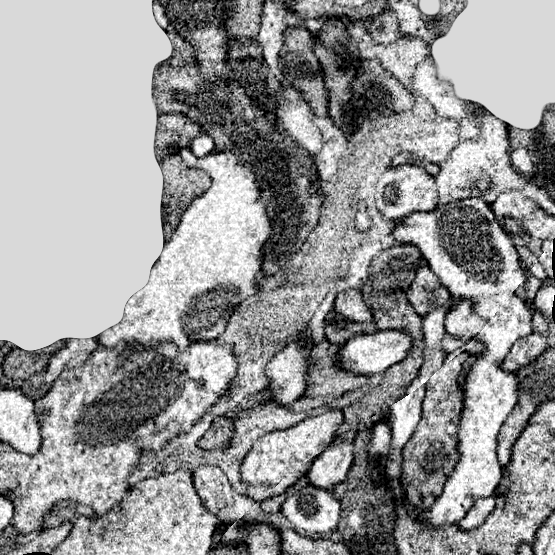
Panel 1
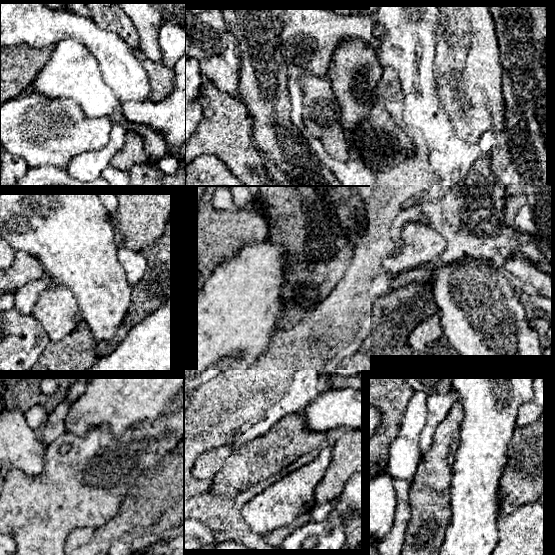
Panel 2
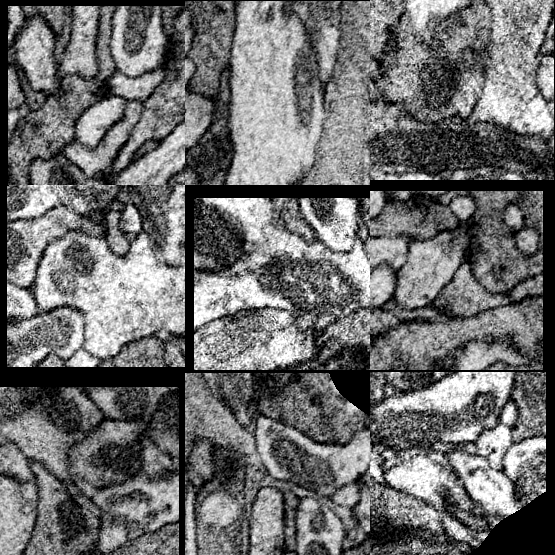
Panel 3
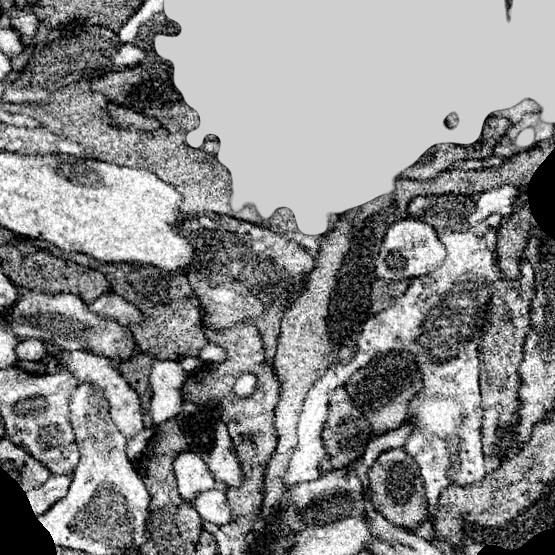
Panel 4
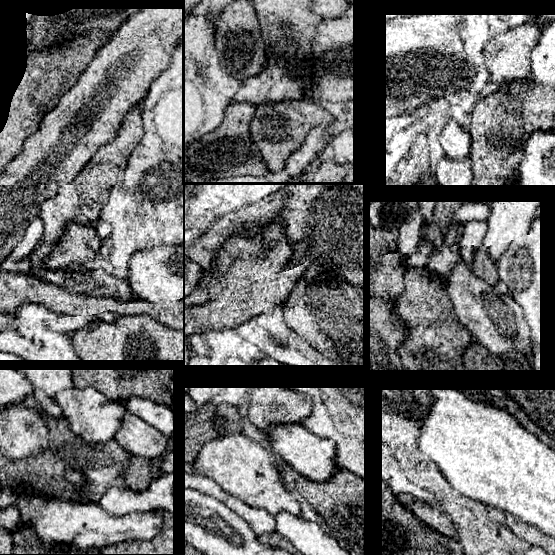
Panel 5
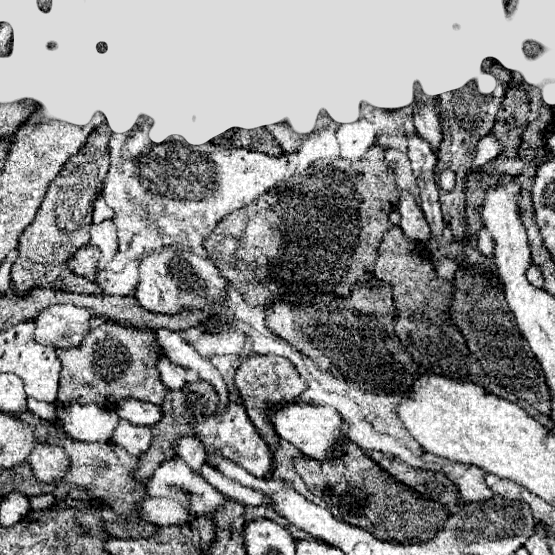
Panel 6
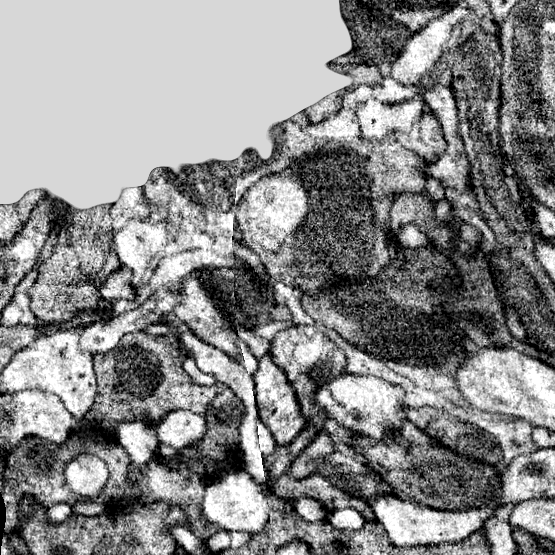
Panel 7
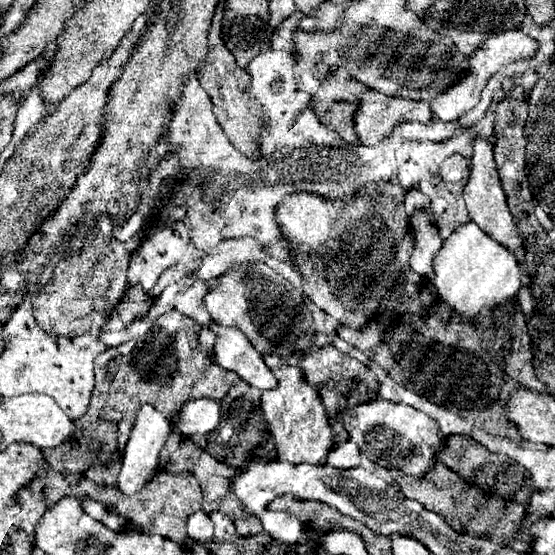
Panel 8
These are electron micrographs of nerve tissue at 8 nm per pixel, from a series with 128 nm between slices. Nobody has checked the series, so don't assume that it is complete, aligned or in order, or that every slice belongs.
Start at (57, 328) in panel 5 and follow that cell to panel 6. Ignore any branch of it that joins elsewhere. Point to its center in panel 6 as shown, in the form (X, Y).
(66, 326)

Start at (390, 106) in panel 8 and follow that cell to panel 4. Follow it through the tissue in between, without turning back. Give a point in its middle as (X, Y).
(347, 432)

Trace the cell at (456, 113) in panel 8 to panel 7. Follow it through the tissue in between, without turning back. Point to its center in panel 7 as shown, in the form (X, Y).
(425, 48)

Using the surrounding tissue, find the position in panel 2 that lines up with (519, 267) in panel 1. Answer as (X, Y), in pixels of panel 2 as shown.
(522, 321)

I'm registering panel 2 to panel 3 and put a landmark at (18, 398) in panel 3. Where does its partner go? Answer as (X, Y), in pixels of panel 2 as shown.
(248, 17)

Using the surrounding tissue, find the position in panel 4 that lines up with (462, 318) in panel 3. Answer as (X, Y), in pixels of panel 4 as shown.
(281, 442)

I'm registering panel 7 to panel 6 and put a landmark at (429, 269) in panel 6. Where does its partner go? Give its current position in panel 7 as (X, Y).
(445, 227)

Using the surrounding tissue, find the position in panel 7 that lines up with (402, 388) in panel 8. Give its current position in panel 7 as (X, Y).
(387, 366)

